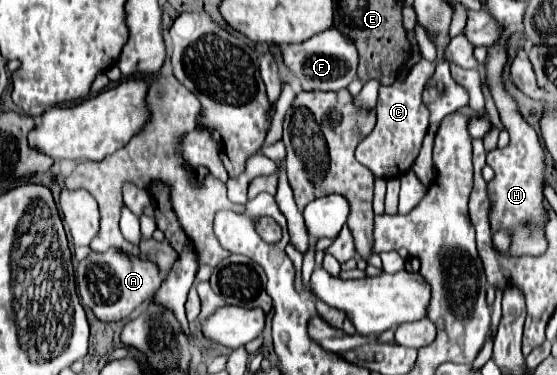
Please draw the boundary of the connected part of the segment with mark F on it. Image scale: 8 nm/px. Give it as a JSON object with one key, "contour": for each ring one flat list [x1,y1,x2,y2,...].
{"contour":[[335,28,319,32,317,36,311,36,309,40,301,44,281,46,281,50,283,50,285,66,299,78,305,90,333,90,335,92,335,90,347,88,357,78,359,52,355,44]]}

